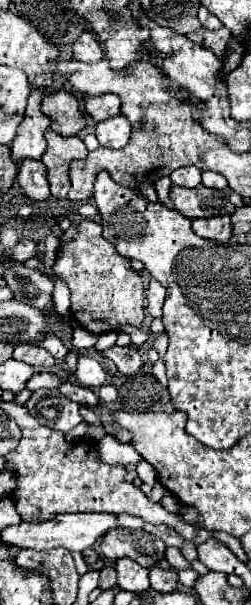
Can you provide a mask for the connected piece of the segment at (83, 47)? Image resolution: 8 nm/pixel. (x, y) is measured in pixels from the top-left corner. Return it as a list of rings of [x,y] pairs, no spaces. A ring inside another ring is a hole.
[[[84,31],[76,41],[74,41],[74,57],[82,63],[96,63],[102,59],[102,49],[100,43],[94,39],[90,31]]]

